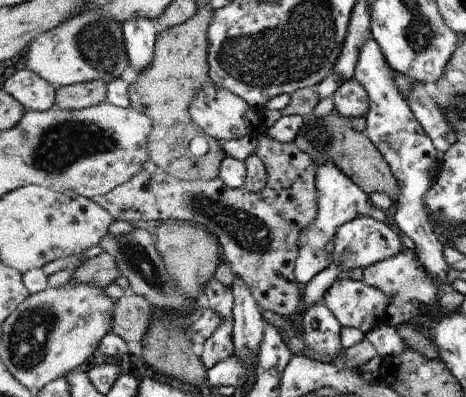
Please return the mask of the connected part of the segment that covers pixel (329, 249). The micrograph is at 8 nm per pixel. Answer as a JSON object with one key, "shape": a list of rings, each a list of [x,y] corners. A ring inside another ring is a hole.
{"shape":[[[322,162],[317,165],[316,170],[316,189],[318,194],[318,212],[316,219],[308,228],[304,228],[300,232],[298,238],[298,256],[296,256],[294,268],[295,283],[303,288],[310,280],[314,279],[322,270],[333,264],[332,254],[334,254],[334,236],[340,226],[350,222],[354,218],[359,217],[358,202],[370,200],[366,198],[366,194],[346,174],[342,174],[336,166],[332,166],[332,162]]]}

